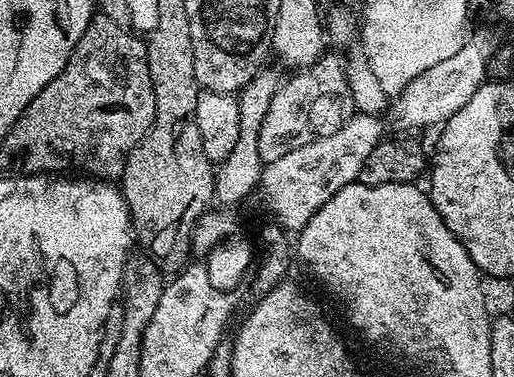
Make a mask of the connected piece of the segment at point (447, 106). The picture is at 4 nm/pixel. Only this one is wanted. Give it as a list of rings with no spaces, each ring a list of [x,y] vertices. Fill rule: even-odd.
[[[487,32],[473,36],[464,39],[457,54],[445,58],[445,62],[429,66],[425,74],[417,74],[417,78],[413,78],[413,82],[409,82],[409,86],[405,86],[394,97],[395,116],[401,123],[411,128],[427,128],[430,124],[442,126],[449,118],[453,118],[453,114],[457,114],[457,110],[461,110],[461,106],[465,106],[465,102],[469,102],[469,98],[473,98],[473,94],[477,94],[487,78],[487,63],[497,49],[497,44],[491,41]]]

